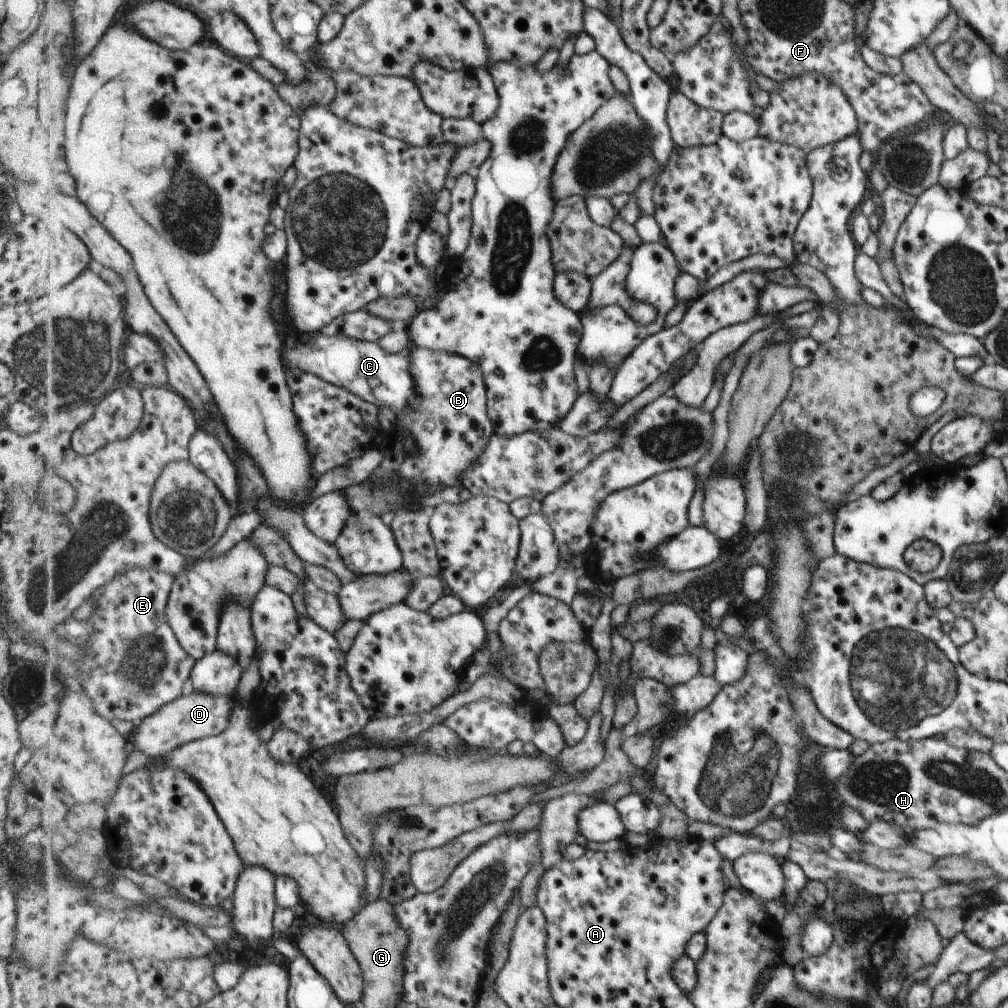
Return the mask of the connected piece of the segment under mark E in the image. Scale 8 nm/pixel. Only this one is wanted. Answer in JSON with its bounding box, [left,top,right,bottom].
[76,569,197,727]

